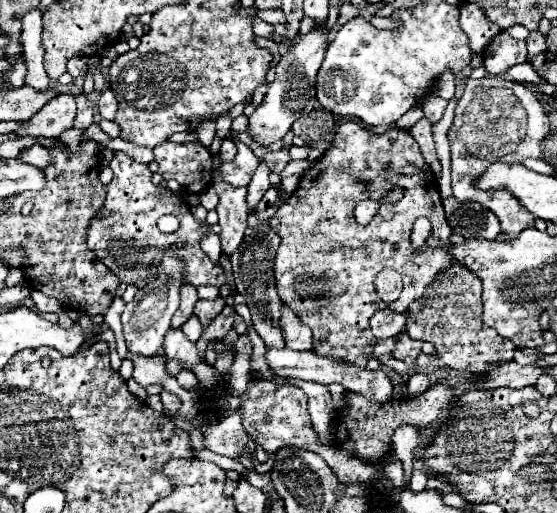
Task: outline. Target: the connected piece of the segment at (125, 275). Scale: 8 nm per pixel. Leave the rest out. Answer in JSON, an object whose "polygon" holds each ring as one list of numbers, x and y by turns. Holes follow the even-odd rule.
{"polygon":[[116,153,110,165,114,169,114,179,106,187,108,189,106,201,104,201,102,209,96,211,96,215,92,217,92,221,88,225,88,247,98,255,98,259,122,283,136,285,138,289,142,289,148,281,152,281,154,277,160,275,158,265,162,263,162,257,158,251,174,249,176,257,184,263,186,277,182,277,182,283,188,283,194,287,200,287,200,285,222,287,226,283,224,269,218,263,212,263,210,257,200,247,200,239,210,235,210,225,196,221,194,215,190,213,186,201,180,195,172,193,170,189,162,189,162,187,154,185,148,165,136,163,134,159,130,159,124,153],[168,213,172,213,180,219,180,229,166,235,156,227,156,221,158,221,158,217,168,215],[178,239,186,239,186,247,182,247,182,253,180,253,180,249,174,247]]}

